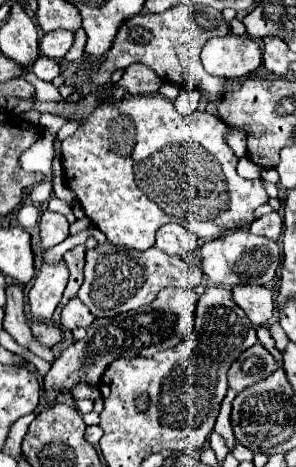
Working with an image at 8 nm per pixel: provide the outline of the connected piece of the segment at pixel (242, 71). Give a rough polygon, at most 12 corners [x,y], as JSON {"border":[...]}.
{"border":[[248,36],[212,38],[202,66],[240,80],[262,64],[262,48]]}

